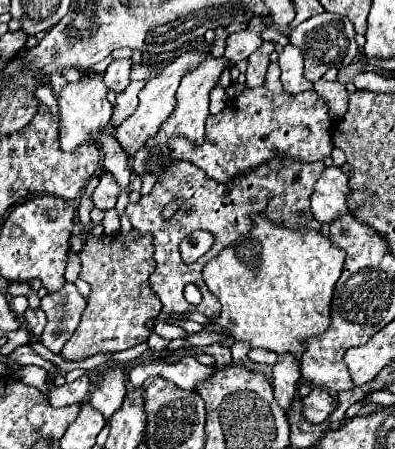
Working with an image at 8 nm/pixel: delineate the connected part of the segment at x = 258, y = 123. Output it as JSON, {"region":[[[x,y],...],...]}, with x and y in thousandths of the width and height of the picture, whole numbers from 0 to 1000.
{"region":[[[701,140],[681,145],[681,163],[676,176],[661,194],[651,198],[620,198],[605,216],[580,220],[575,238],[549,252],[549,256],[529,256],[524,261],[524,283],[519,283],[519,314],[504,327],[473,323],[468,310],[458,305],[438,305],[428,314],[438,341],[433,350],[453,350],[453,354],[473,354],[489,367],[499,367],[504,376],[514,376],[534,399],[554,403],[554,408],[575,408],[590,403],[595,394],[620,390],[630,376],[646,376],[686,354],[742,354],[757,363],[797,363],[797,359],[818,359],[828,350],[838,350],[838,261],[833,261],[833,238],[828,229],[808,216],[808,207],[797,203],[767,203],[757,212],[732,212],[716,203],[711,180],[706,180],[706,149]]]}

